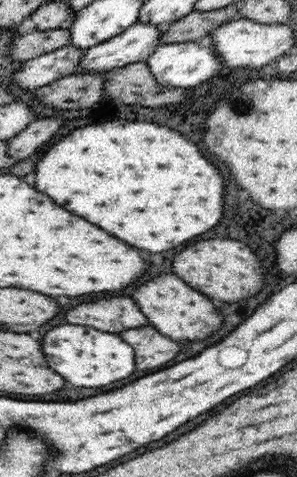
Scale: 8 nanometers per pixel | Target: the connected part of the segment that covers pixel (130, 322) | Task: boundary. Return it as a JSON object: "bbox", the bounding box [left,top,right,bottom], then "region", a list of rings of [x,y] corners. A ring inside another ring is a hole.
{"bbox":[64,296,148,332],"region":[[[122,296],[78,304],[70,312],[66,312],[64,320],[68,324],[92,326],[104,332],[124,332],[128,328],[148,324],[144,314],[138,310],[136,302]]]}

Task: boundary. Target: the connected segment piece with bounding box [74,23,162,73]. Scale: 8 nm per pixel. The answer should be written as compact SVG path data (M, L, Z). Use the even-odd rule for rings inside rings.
M134 23L118 36L87 48L74 73L107 73L132 62L145 62L159 45L161 32L156 26Z

